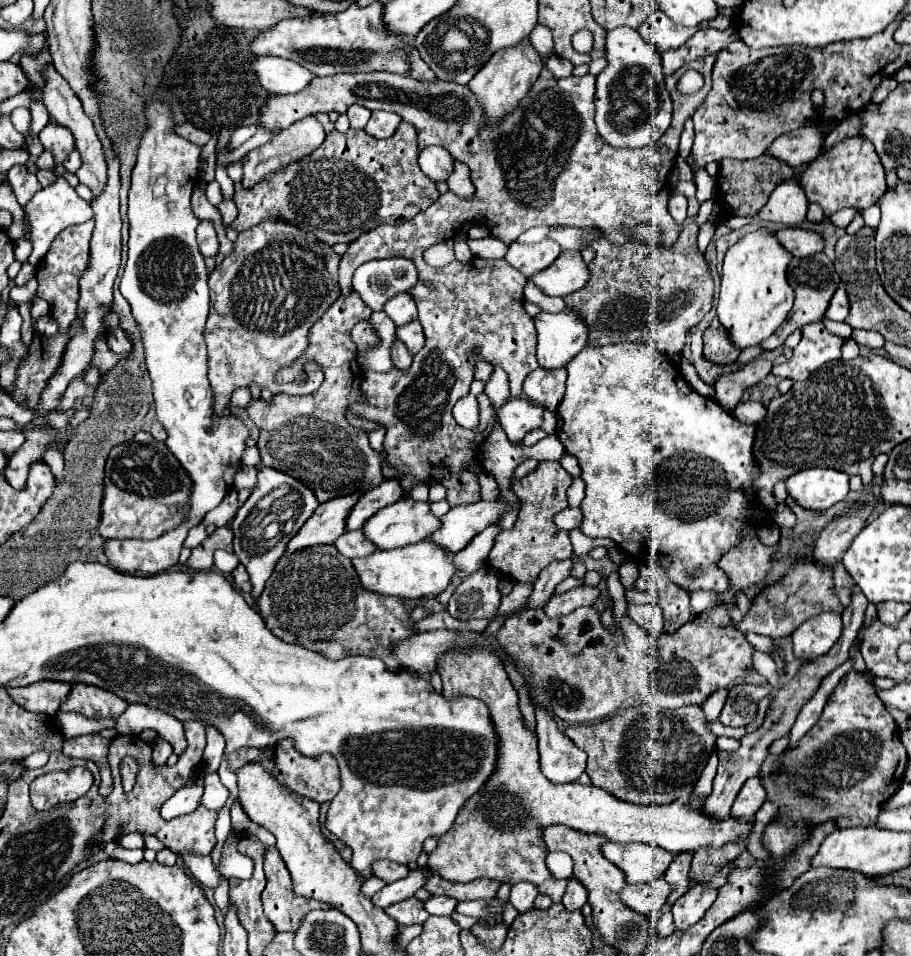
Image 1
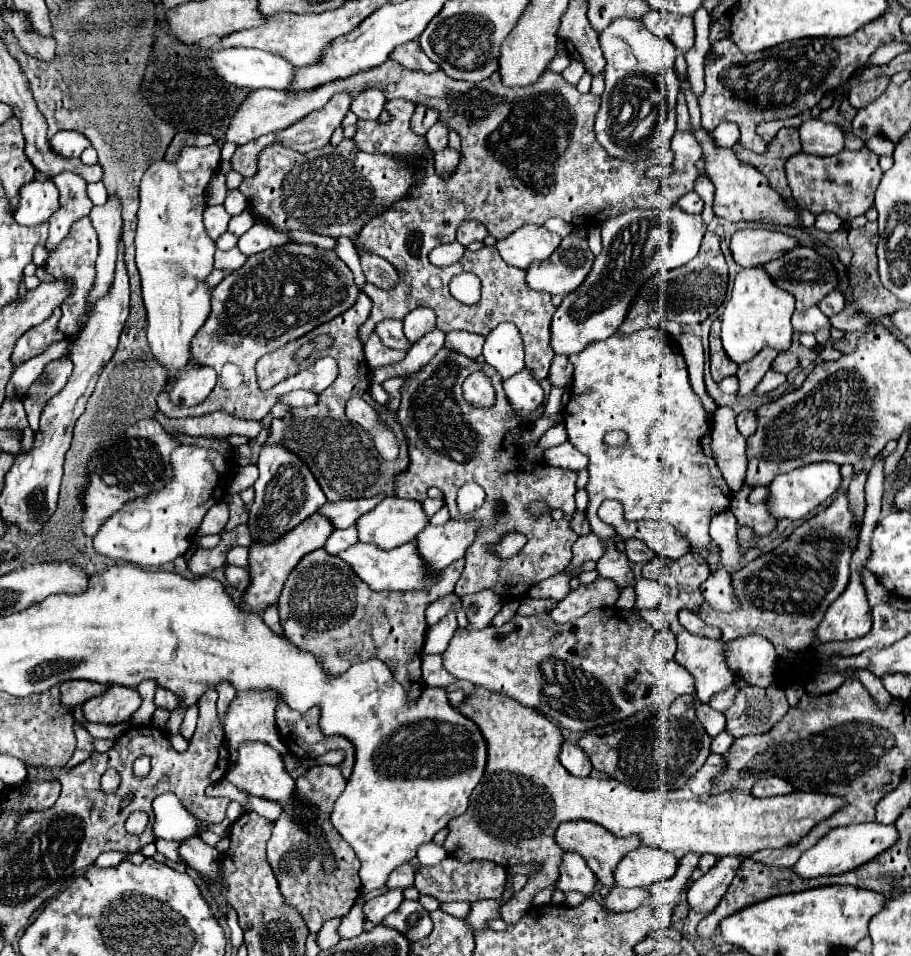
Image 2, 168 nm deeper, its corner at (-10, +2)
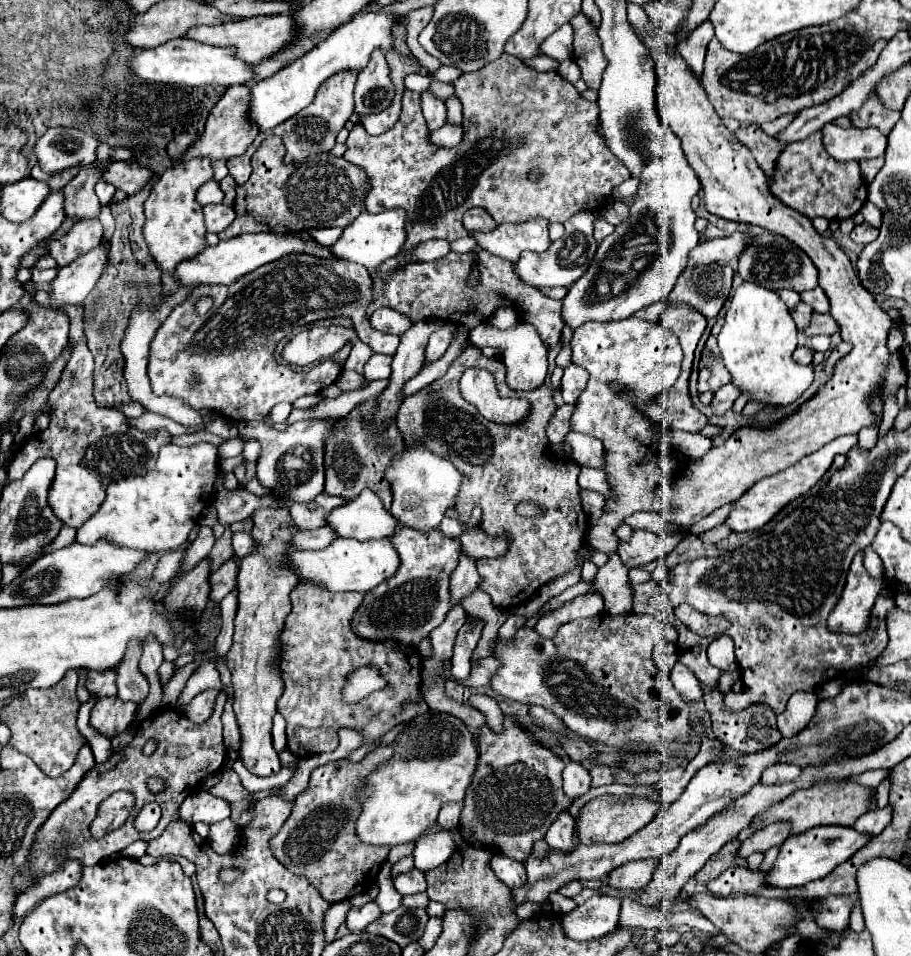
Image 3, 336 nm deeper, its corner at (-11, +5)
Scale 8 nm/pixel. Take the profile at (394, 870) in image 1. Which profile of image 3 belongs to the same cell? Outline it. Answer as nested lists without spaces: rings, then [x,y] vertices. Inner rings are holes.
[[[413,868],[413,870],[409,870],[409,872],[405,872],[405,874],[399,874],[399,876],[395,878],[395,888],[397,888],[397,892],[403,894],[403,896],[405,896],[405,894],[425,892],[425,888],[427,888],[425,876],[423,876],[421,870]]]

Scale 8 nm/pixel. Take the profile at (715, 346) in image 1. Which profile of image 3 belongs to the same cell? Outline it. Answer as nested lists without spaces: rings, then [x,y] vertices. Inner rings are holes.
[[[719,320],[713,326],[711,336],[703,348],[701,362],[699,362],[699,392],[719,390],[723,384],[729,382],[729,370],[725,368],[725,364],[721,360],[721,352],[717,348],[717,334],[719,334],[721,326],[723,326],[723,320]]]

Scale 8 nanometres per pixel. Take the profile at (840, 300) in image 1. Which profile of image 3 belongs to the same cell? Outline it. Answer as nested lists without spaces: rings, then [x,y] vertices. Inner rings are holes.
[[[815,288],[815,290],[809,290],[809,292],[801,292],[801,298],[815,312],[829,312],[829,298],[825,296],[825,292],[821,288]]]

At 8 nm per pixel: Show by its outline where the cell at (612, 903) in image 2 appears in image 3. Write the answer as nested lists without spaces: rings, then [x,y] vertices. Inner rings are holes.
[[[595,894],[585,904],[563,916],[563,930],[573,940],[593,940],[617,928],[621,900]]]

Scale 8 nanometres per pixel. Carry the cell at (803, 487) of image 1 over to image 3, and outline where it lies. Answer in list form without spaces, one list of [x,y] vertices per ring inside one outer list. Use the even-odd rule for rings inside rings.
[[[841,436],[837,440],[831,440],[829,444],[825,444],[819,452],[813,452],[809,456],[805,456],[801,462],[797,462],[795,466],[781,470],[773,476],[767,476],[763,480],[759,480],[755,486],[751,486],[737,502],[735,502],[735,510],[729,514],[729,518],[725,520],[725,524],[733,530],[733,532],[745,532],[745,530],[757,530],[763,528],[765,524],[769,524],[787,504],[791,504],[793,500],[801,498],[803,494],[807,494],[823,476],[825,472],[831,468],[833,458],[837,454],[847,454],[853,446],[857,444],[857,436]]]

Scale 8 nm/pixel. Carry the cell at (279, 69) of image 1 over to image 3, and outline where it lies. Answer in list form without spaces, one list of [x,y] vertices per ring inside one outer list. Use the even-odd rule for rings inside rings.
[[[171,40],[169,44],[141,50],[131,62],[131,70],[147,80],[161,84],[179,84],[179,86],[233,86],[233,84],[251,84],[257,80],[251,64],[237,60],[233,48],[217,48],[207,44],[197,44],[197,40]]]

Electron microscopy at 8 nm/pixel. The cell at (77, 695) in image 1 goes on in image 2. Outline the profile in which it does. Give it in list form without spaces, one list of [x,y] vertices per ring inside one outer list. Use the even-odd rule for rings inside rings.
[[[112,685],[104,695],[92,697],[84,703],[84,717],[92,723],[118,725],[130,719],[140,707],[140,703],[142,699],[134,689]]]

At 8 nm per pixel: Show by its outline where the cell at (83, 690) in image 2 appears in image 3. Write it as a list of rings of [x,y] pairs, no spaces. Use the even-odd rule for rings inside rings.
[[[109,670],[109,672],[89,672],[87,674],[87,690],[91,694],[95,694],[97,698],[103,698],[103,696],[115,696],[117,694],[117,686],[115,686],[115,670]]]

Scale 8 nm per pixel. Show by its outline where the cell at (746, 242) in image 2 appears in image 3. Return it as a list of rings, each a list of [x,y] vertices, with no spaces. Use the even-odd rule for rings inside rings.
[[[733,232],[731,236],[725,238],[713,238],[707,242],[701,242],[691,254],[689,254],[689,264],[711,264],[711,262],[731,262],[739,260],[743,248],[753,244],[753,234],[749,232]]]

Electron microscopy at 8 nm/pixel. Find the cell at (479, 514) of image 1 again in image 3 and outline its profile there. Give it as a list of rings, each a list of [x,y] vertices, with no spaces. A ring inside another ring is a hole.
[[[401,528],[393,536],[401,566],[395,576],[365,594],[363,604],[353,616],[353,630],[367,640],[395,640],[401,644],[419,644],[429,636],[449,612],[449,574],[457,568],[461,556],[459,538],[445,536],[439,528],[433,532],[413,532]]]

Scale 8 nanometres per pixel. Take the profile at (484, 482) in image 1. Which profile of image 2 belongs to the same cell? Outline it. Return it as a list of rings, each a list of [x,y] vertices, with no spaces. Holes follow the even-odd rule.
[[[448,613],[444,619],[440,619],[440,621],[426,633],[424,653],[444,653],[456,629],[458,629],[456,615],[454,615],[454,613]]]

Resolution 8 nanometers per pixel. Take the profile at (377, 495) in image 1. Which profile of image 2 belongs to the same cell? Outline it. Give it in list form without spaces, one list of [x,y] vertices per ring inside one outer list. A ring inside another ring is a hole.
[[[376,495],[372,499],[348,499],[348,501],[336,501],[336,503],[324,503],[316,513],[326,517],[332,527],[336,529],[348,529],[356,523],[364,511],[370,511],[382,497]]]

